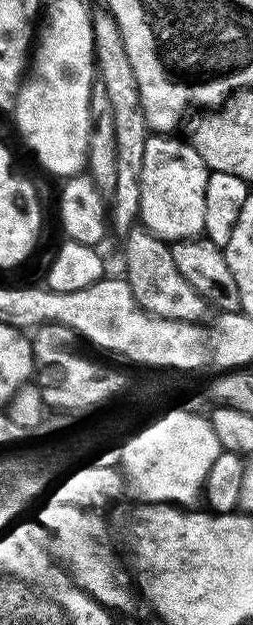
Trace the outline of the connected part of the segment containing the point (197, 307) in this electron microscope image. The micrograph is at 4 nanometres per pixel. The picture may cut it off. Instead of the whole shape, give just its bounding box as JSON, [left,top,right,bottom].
[123,228,209,323]

